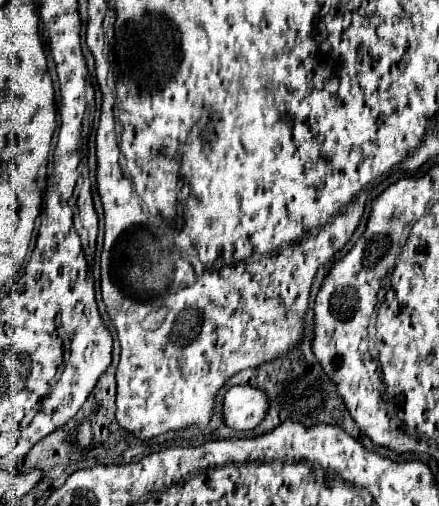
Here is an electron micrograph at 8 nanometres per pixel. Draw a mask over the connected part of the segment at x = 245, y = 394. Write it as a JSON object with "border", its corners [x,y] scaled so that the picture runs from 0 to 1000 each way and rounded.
{"border":[[[531,761],[508,785],[508,832],[535,852],[585,844],[608,816],[608,789],[595,769],[572,761]]]}

